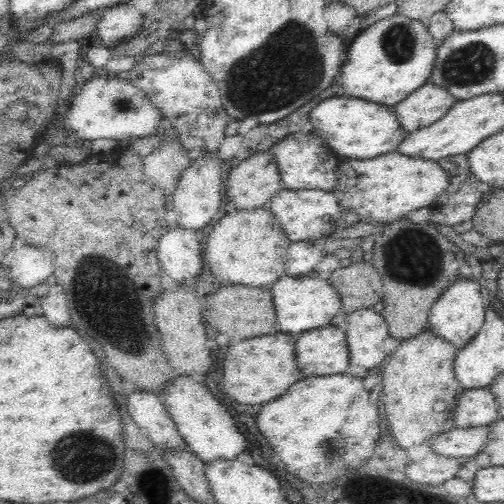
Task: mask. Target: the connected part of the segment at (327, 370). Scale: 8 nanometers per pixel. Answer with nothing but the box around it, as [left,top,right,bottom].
[296,324,349,377]

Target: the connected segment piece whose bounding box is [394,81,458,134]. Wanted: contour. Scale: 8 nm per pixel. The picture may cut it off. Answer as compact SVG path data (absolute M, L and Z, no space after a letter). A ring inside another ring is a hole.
M426 82L421 88L394 106L398 123L405 133L418 128L426 128L440 120L454 104L456 97L432 82Z

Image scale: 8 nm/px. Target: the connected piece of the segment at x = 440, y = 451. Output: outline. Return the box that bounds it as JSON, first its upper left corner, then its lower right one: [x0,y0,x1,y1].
[428,426,490,458]

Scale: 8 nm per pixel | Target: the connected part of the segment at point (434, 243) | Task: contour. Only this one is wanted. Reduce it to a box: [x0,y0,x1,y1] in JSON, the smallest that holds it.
[372,218,463,342]

